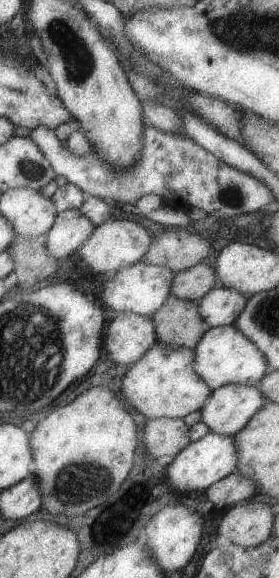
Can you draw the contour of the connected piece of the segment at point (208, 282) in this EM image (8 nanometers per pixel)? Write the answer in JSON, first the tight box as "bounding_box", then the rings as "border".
{"bounding_box":[171,262,218,302],"border":[[[205,262],[180,271],[171,286],[171,294],[185,301],[199,302],[203,296],[218,285],[216,272]]]}

